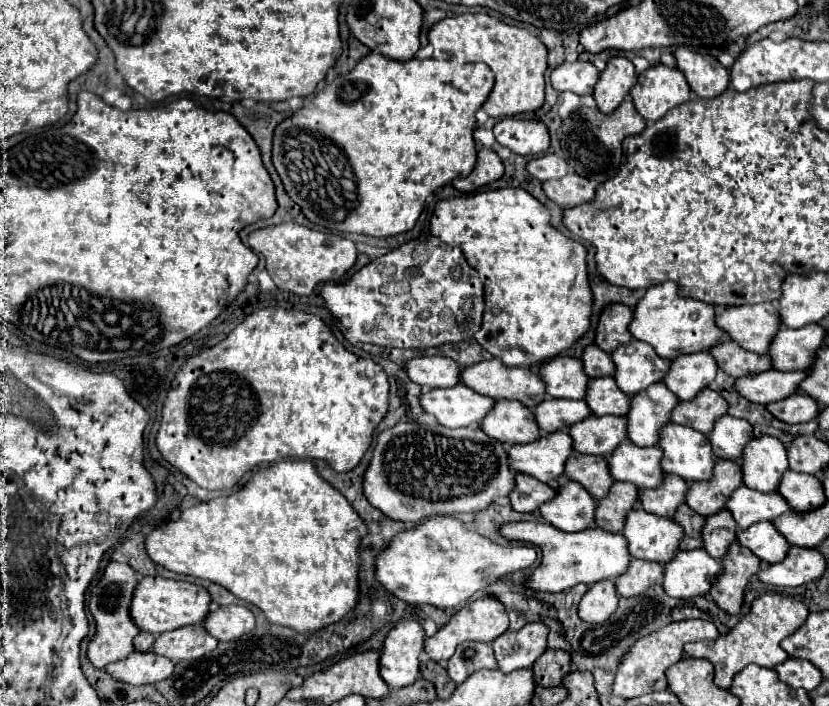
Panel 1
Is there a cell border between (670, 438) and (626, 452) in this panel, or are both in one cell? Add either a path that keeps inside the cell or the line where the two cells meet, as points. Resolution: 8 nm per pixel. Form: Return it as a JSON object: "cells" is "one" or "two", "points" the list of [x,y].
{"cells":"two","points":[[658,446],[663,450],[664,453],[663,460],[661,461],[661,467],[663,467],[663,471],[666,474]]}

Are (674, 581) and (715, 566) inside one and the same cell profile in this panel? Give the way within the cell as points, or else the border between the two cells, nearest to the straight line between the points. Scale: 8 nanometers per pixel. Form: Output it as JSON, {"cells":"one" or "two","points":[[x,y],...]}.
{"cells":"one","points":[[682,566]]}

